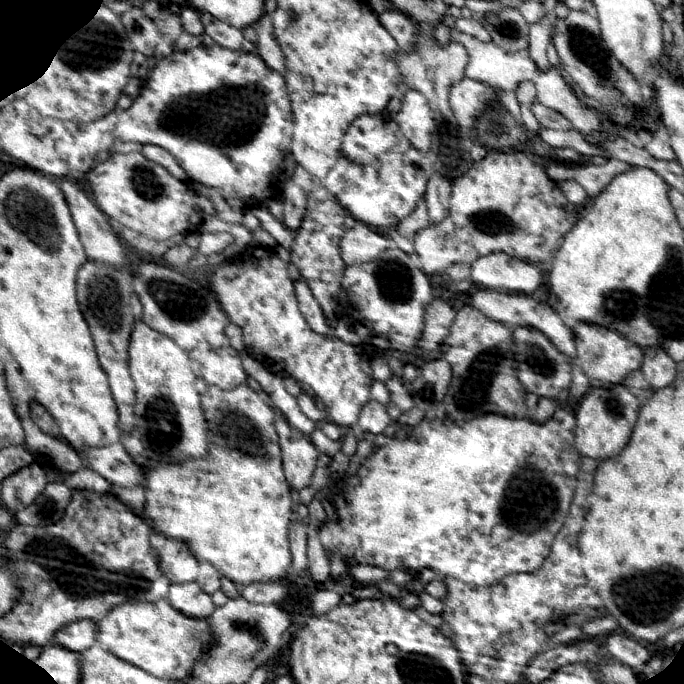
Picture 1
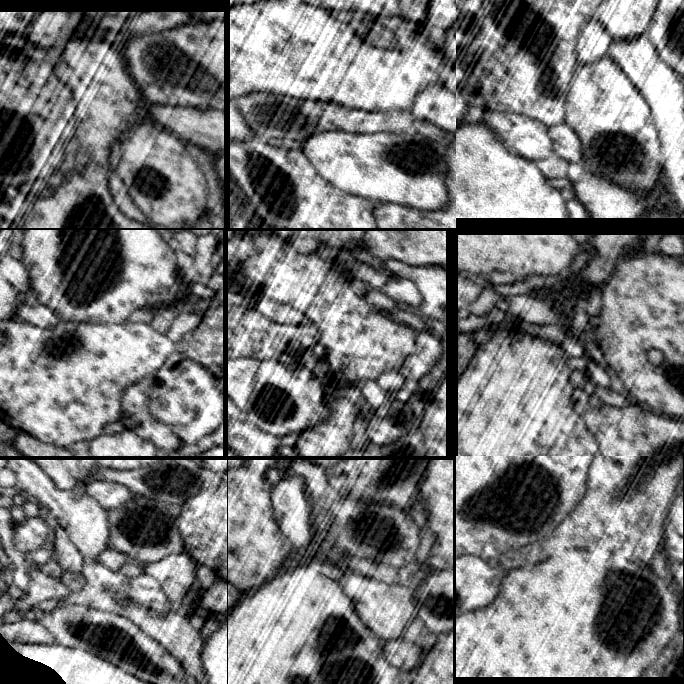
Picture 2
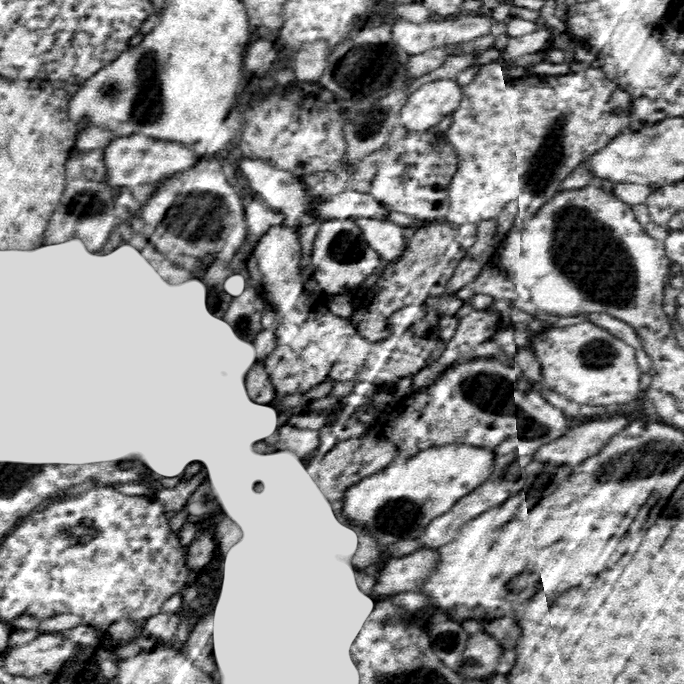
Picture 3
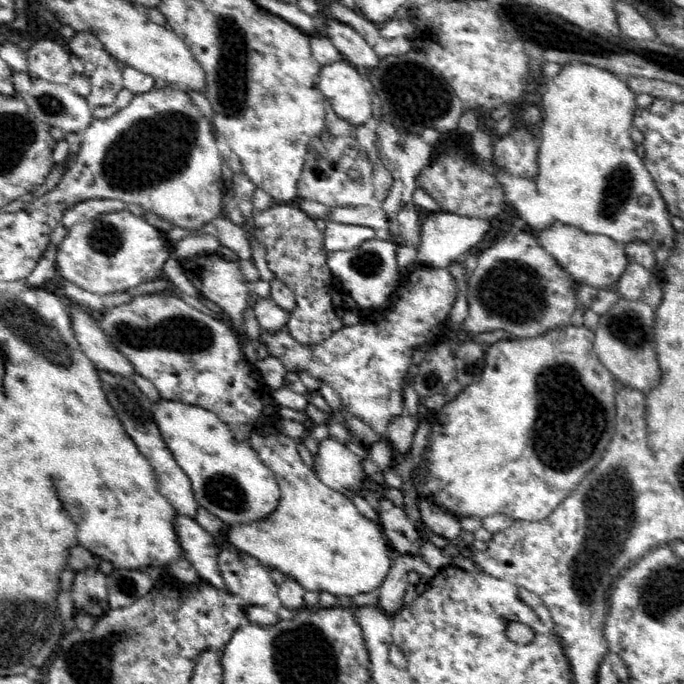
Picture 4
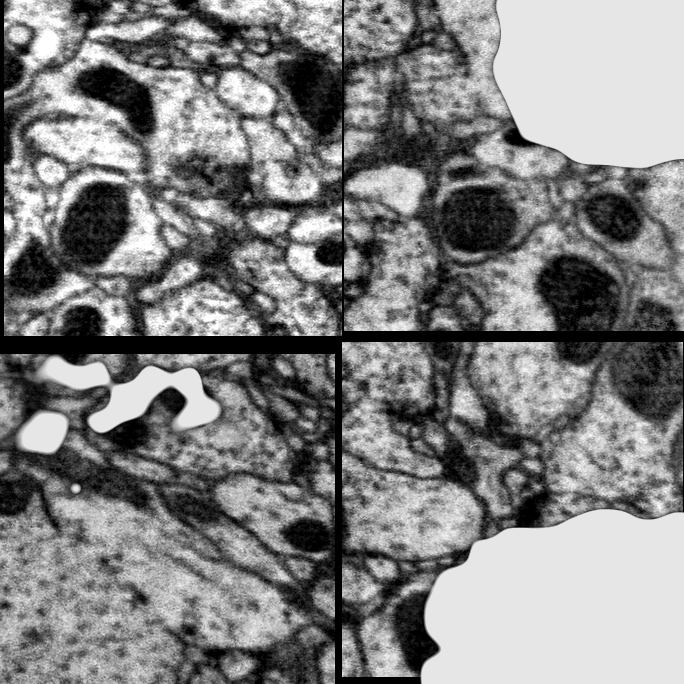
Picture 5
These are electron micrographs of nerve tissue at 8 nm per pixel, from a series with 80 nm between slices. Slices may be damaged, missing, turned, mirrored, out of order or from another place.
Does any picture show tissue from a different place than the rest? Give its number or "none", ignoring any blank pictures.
none

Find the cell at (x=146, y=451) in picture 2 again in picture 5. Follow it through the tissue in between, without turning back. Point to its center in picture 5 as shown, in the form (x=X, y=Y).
(x=243, y=93)

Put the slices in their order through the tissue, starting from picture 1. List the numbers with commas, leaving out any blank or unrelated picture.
1, 2, 3, 4, 5

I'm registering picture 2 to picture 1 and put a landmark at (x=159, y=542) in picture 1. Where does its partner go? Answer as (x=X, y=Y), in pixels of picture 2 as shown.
(x=513, y=122)

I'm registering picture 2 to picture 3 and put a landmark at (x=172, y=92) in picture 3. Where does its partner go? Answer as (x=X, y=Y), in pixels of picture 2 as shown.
(x=304, y=636)

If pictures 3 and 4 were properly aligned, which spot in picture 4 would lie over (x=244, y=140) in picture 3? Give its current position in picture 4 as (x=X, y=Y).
(x=505, y=203)

